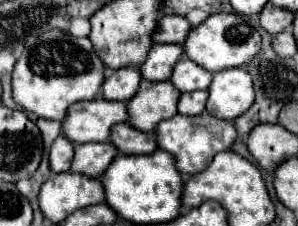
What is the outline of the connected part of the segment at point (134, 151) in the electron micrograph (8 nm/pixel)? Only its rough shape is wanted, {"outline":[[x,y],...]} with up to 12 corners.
{"outline":[[128,123],[112,127],[110,143],[124,155],[156,151],[154,133]]}

